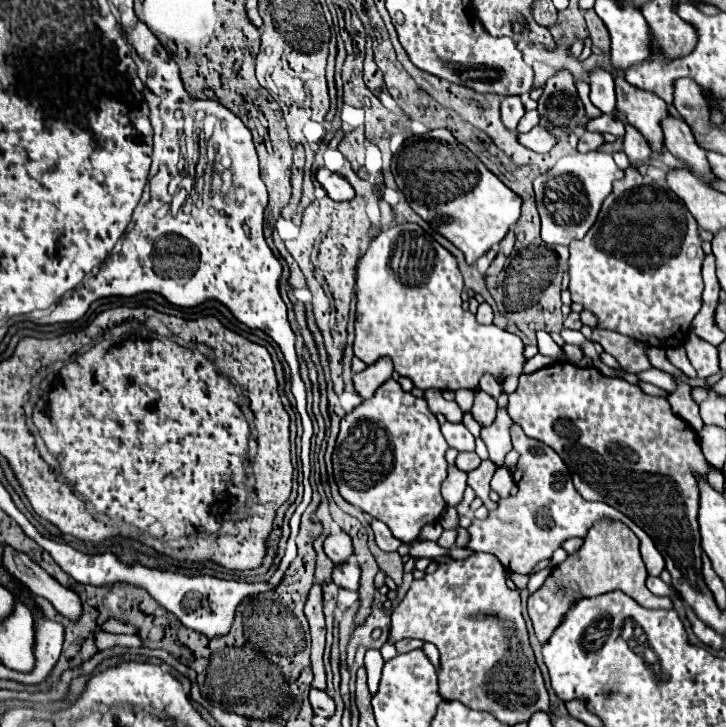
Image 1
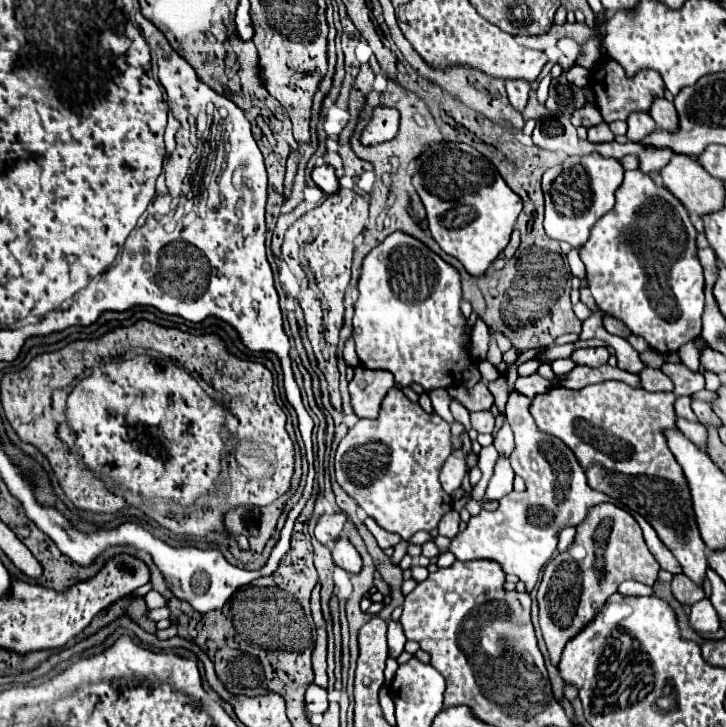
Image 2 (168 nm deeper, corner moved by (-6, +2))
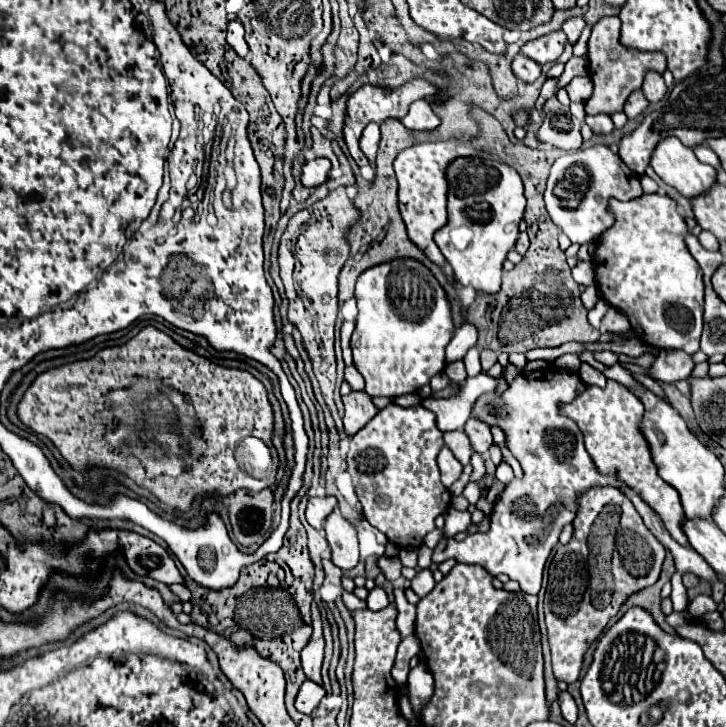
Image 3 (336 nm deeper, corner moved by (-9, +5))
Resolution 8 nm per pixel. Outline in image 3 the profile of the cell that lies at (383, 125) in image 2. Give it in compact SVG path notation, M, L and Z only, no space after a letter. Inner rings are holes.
M421 79L411 81L411 83L405 83L405 85L399 87L399 89L381 89L381 87L373 87L373 85L363 85L361 89L357 89L357 91L349 97L349 101L347 101L347 121L345 121L345 129L343 129L343 133L345 133L345 143L347 143L347 147L349 147L349 153L351 153L351 157L359 163L359 167L369 163L367 157L361 155L361 149L357 149L359 137L361 137L363 129L365 129L369 123L383 123L387 117L403 117L403 115L407 115L409 105L411 105L413 101L433 96L433 93L435 93L435 87L429 85L427 81L421 81Z

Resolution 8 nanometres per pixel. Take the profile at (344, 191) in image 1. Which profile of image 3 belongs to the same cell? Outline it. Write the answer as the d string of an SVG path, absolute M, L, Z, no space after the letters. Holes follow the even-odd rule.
M311 159L303 165L303 175L301 175L301 183L309 189L319 187L323 183L327 183L329 179L329 169L331 169L331 161L329 159Z

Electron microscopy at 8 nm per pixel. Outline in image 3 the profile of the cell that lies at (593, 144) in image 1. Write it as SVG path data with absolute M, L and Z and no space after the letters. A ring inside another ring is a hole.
M595 115L595 117L587 117L587 119L585 119L585 123L591 127L591 131L593 131L595 135L607 135L607 133L611 133L611 131L615 129L615 125L613 125L613 121L611 121L611 117L609 117L609 115Z

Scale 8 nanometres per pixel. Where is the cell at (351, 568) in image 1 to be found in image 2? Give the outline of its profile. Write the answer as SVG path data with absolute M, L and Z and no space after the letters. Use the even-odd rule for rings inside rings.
M342 536L334 542L332 558L334 558L334 564L344 568L346 572L360 572L360 568L362 568L362 558L346 536Z

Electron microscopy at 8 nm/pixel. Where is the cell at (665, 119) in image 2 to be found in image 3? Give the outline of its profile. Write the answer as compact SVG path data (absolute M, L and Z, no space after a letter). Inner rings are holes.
M647 73L645 83L643 83L643 93L649 103L659 103L667 95L665 81L659 73Z

